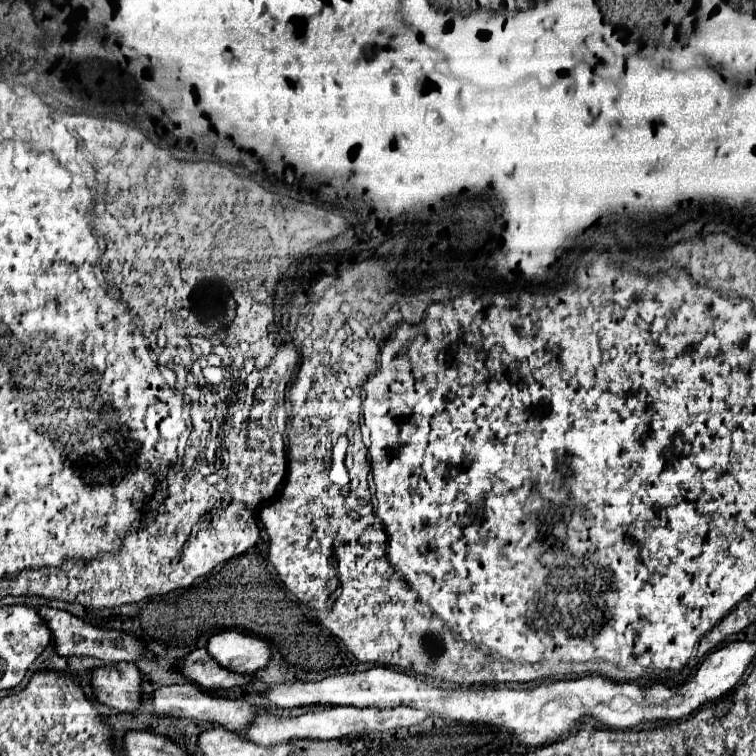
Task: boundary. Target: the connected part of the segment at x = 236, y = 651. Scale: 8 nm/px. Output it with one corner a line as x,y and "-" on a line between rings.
222,631
210,637
206,649
220,667
242,675
256,673
270,659
270,647
264,639
240,631

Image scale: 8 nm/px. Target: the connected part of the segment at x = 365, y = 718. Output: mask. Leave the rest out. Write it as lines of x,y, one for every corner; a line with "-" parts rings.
330,707
330,709
320,709
320,711
308,711
298,717
280,717
276,713
260,709
256,713
256,717
252,719
252,723
246,729
236,731
236,733
256,745
272,747
272,745
290,743
292,739
336,739
336,737
358,733
362,729
386,731
386,729
394,729
394,727
410,727
410,725
422,723
426,717
428,717
426,711
416,711
416,709
408,709
408,707
396,707
396,709
384,709
384,711
372,709
372,707
366,707
366,709

